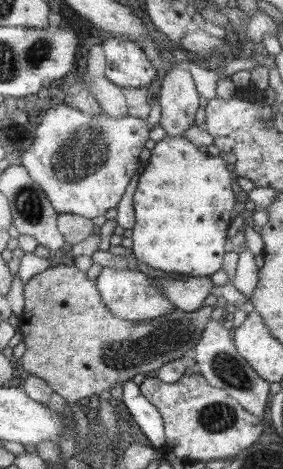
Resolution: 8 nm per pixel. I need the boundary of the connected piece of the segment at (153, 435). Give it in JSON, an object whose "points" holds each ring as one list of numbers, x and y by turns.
{"points":[[132,380,123,385,123,402,134,421,153,447,163,450,167,443,161,412,143,395,140,385]]}

